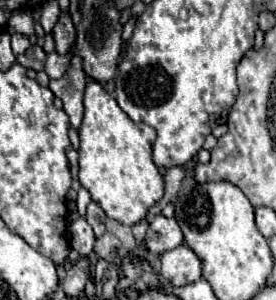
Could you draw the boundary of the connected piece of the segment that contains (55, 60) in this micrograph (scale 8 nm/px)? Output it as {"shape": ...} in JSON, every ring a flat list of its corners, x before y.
{"shape":[[55,51,47,55,47,63,45,63,45,73,49,75,49,79,61,79,63,73,67,71,69,67,69,59,71,59,71,53,69,55,57,55]]}

